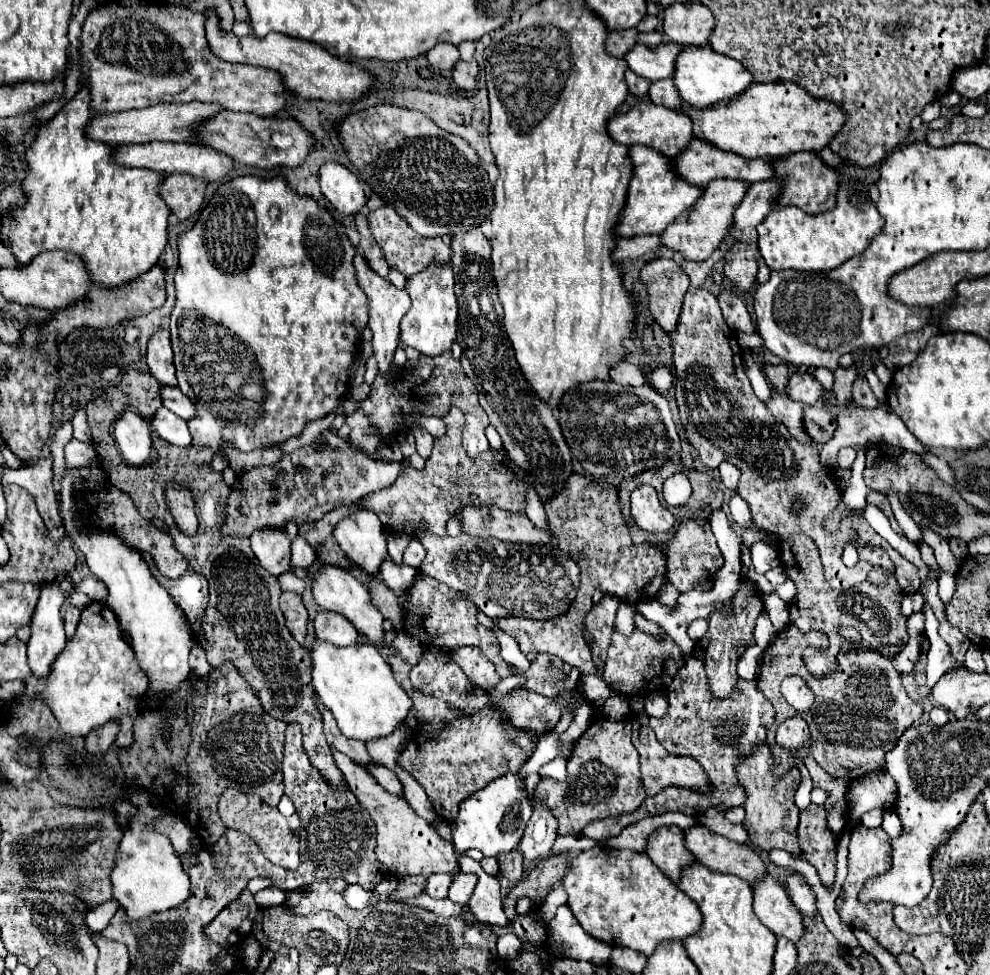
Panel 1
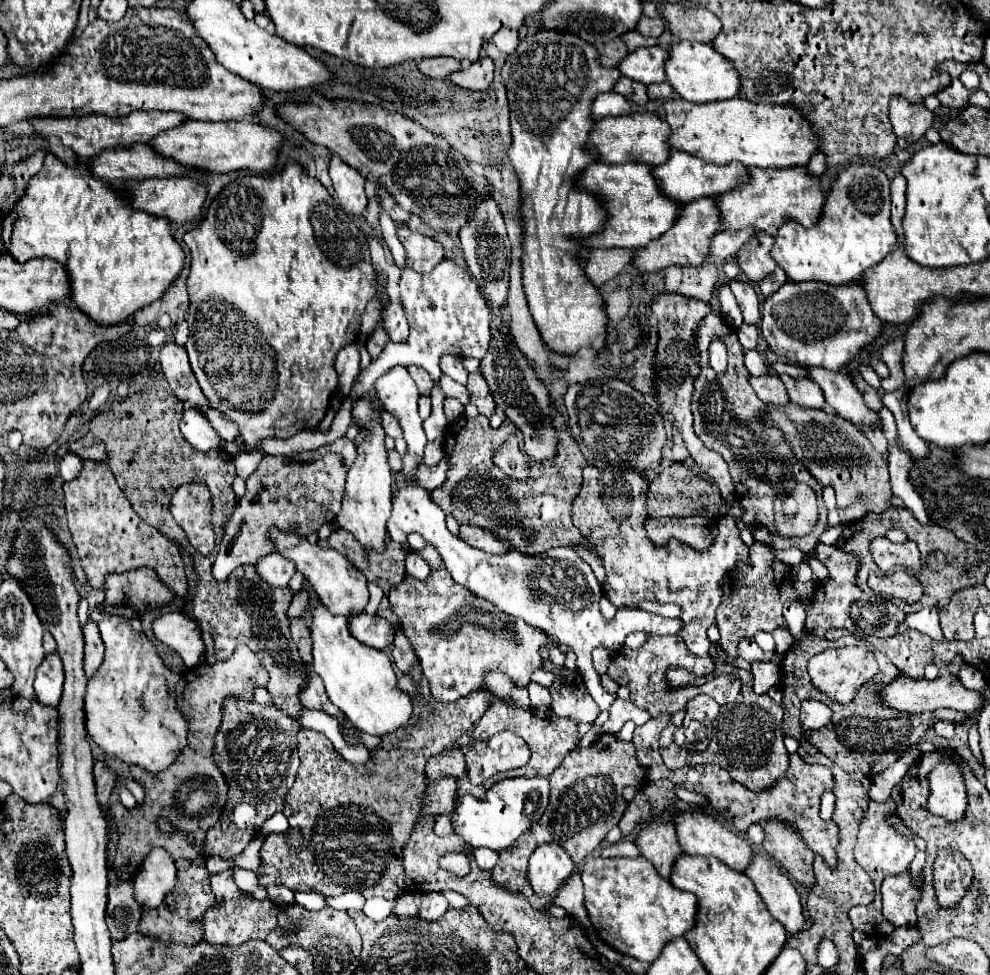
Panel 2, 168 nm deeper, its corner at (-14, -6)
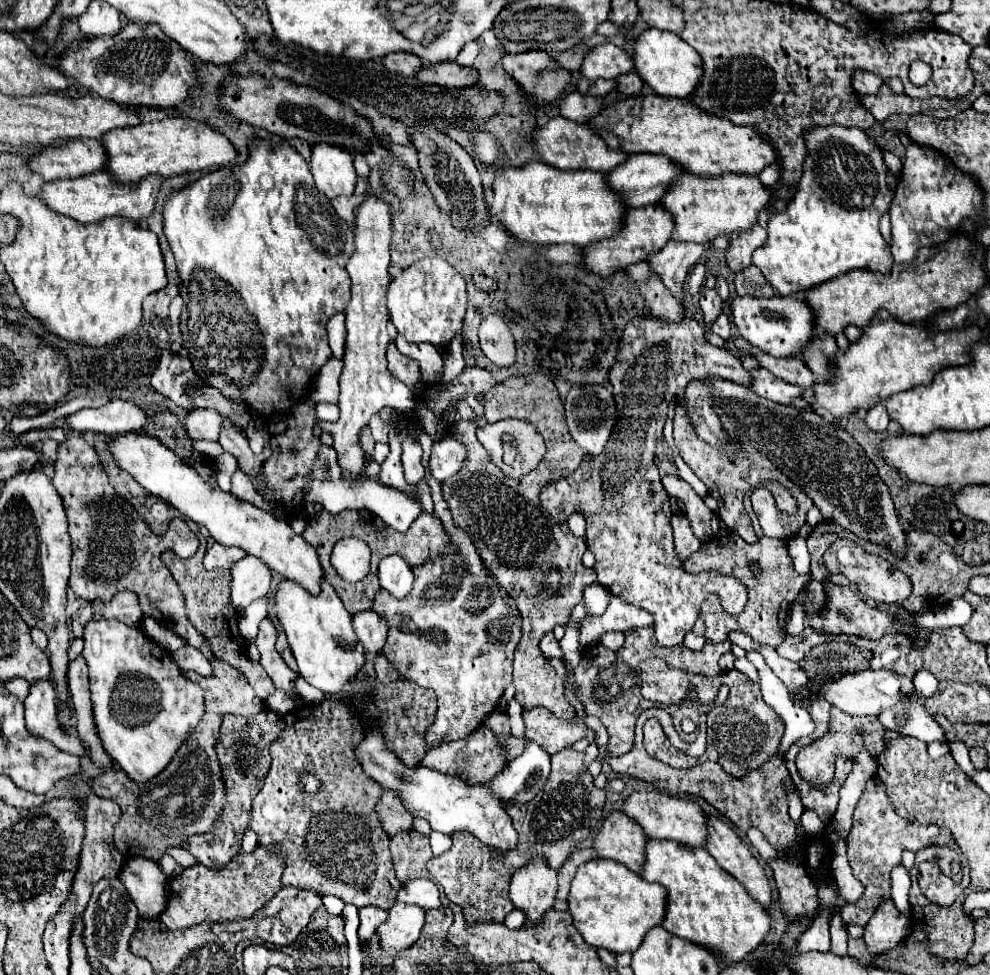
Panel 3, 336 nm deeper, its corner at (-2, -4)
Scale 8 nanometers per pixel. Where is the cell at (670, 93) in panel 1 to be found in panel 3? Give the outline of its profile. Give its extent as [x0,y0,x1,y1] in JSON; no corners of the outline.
[616,72,644,96]

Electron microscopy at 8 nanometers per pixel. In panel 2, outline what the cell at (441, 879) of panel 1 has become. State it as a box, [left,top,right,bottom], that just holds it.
[418,892,448,922]

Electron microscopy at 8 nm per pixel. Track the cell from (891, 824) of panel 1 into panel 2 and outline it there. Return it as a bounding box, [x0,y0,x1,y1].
[906,852,924,886]

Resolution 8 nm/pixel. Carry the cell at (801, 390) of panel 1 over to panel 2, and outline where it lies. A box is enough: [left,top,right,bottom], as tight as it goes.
[780,374,824,408]

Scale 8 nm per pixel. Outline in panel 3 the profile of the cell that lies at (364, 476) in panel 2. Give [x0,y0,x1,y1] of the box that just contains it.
[315,198,440,478]

